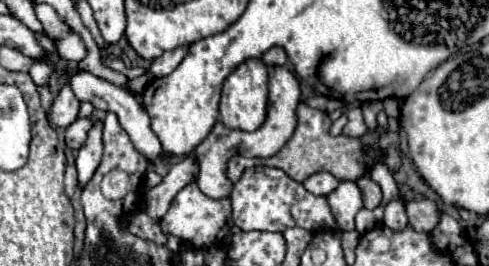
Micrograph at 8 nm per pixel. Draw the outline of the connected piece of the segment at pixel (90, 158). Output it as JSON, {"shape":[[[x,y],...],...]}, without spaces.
{"shape":[[[100,121],[94,123],[94,127],[88,133],[86,143],[78,151],[76,157],[76,171],[78,171],[78,187],[82,189],[94,175],[96,167],[100,165],[102,159],[102,127]]]}

